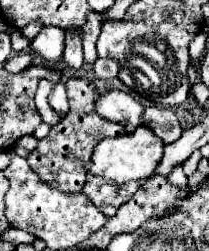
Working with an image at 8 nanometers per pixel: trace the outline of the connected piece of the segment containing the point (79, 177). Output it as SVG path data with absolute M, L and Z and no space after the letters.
M73 77L67 79L65 87L67 87L67 97L69 97L71 111L55 127L51 127L49 135L39 141L37 149L29 155L27 161L35 171L43 171L45 181L51 183L51 187L55 187L59 191L79 193L83 189L85 181L87 181L85 165L91 159L95 145L99 141L107 139L107 137L117 137L125 131L123 131L123 127L119 127L119 123L111 123L95 111L95 101L97 101L99 93L97 93L93 83L89 84L87 78Z

